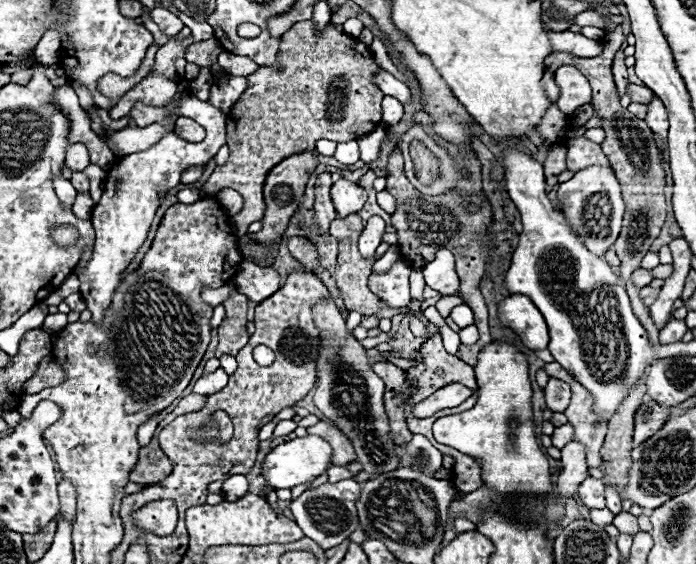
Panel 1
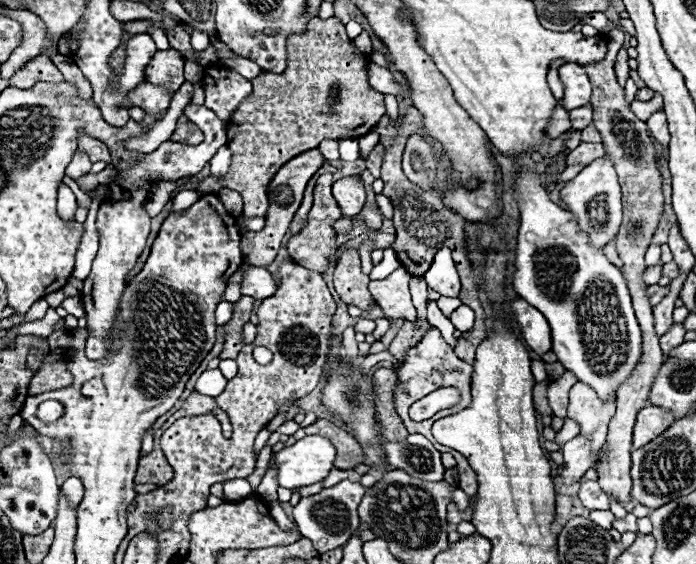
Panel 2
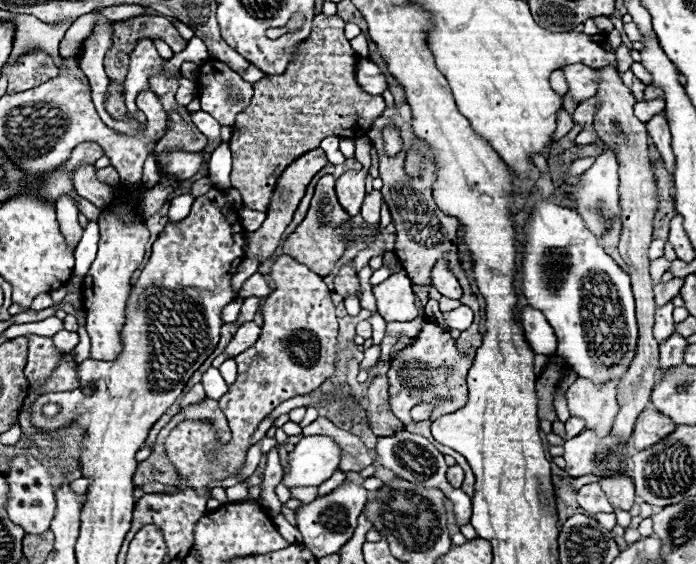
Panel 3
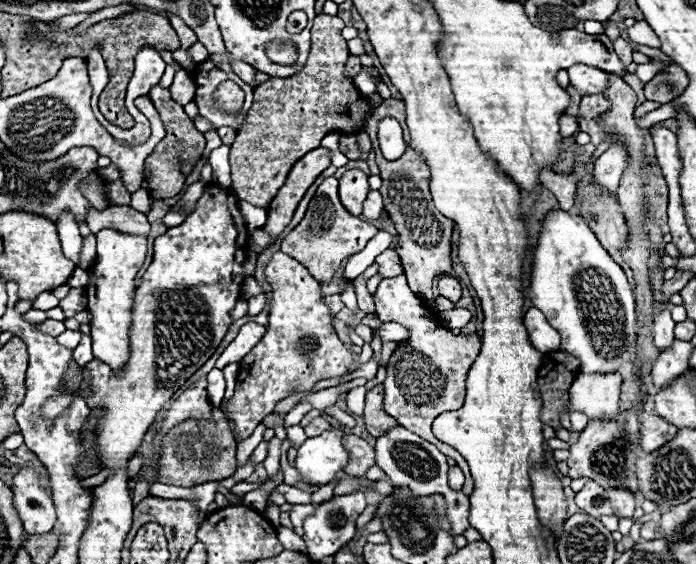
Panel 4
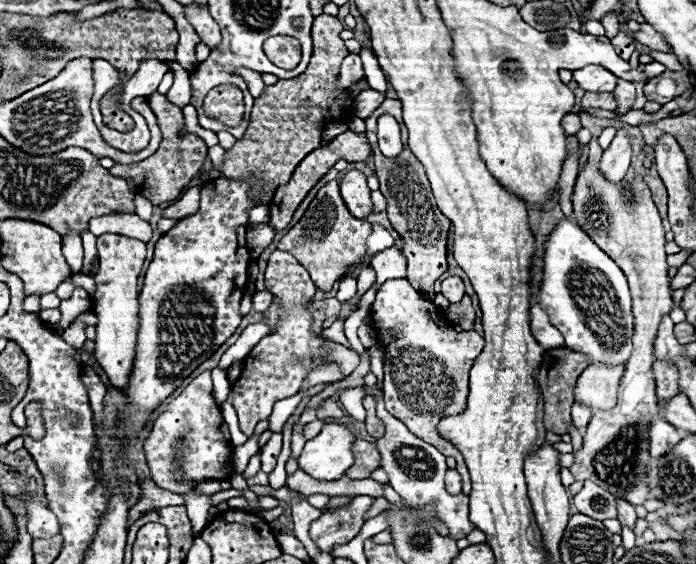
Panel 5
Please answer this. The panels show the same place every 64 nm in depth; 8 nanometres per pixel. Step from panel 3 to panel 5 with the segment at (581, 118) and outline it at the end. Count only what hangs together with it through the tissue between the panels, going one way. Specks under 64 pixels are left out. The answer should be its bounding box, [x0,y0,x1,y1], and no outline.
[582,92,618,112]

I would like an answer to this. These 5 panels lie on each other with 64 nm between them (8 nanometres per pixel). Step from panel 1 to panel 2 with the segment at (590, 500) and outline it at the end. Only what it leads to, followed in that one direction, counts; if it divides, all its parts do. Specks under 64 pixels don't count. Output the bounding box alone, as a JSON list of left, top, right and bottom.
[578,482,610,510]

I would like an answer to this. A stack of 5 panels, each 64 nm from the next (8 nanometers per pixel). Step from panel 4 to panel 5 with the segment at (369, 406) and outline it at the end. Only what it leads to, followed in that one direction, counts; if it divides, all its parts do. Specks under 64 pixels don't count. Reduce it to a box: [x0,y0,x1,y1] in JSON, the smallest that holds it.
[364,396,384,438]

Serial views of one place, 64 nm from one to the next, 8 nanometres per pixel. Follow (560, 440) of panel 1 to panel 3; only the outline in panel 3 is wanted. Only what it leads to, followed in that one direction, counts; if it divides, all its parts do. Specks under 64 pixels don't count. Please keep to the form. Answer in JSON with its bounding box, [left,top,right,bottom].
[566,416,584,438]

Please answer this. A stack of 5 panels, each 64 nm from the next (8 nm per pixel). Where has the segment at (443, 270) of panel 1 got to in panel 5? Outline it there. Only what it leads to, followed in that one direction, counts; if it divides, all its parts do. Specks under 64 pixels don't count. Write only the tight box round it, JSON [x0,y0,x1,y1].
[440,276,464,304]

